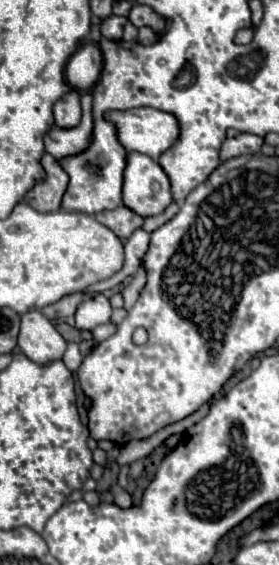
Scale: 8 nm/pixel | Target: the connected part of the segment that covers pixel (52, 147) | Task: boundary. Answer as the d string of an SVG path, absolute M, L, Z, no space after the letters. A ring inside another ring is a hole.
M91 94L81 95L82 117L78 127L72 127L72 129L54 127L46 133L44 145L50 155L54 155L56 159L64 159L70 155L78 155L82 151L86 151L86 147L90 147L90 137L92 137L92 129L94 129L92 102Z

